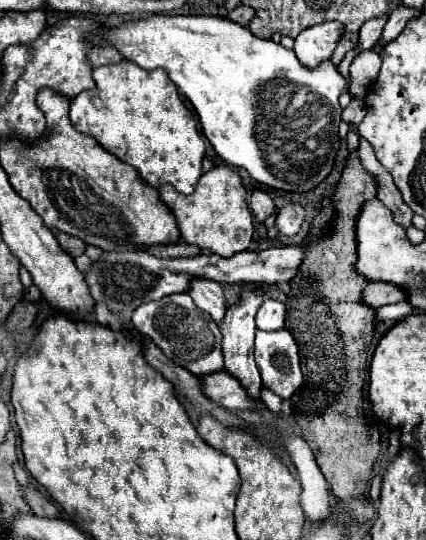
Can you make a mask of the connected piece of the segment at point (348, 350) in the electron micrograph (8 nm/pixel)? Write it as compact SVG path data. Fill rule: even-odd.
M355 153L349 155L331 201L337 211L335 227L327 237L307 247L299 273L289 283L291 291L285 303L285 327L297 339L303 371L303 383L291 397L291 409L331 493L357 523L375 515L375 507L367 501L367 489L373 463L381 451L379 427L365 417L363 401L363 387L369 379L369 363L373 357L375 309L361 303L361 291L367 281L353 267L357 261L355 217L361 205L375 195L375 179L361 167Z

